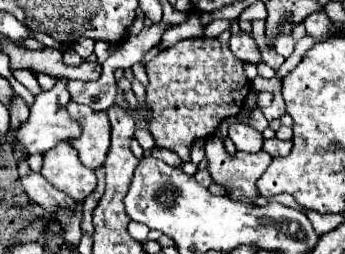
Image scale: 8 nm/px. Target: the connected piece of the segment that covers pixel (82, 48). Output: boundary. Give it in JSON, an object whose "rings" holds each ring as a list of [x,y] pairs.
{"rings":[[[79,38],[79,40],[75,42],[75,52],[81,54],[81,58],[89,58],[89,56],[93,54],[93,46],[95,46],[93,40],[89,40],[89,38]]]}

